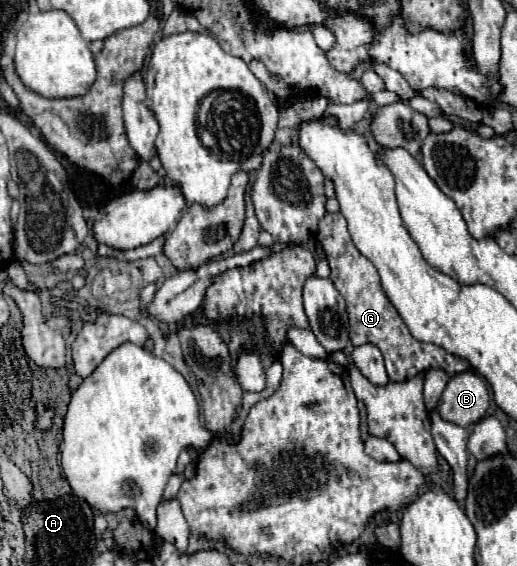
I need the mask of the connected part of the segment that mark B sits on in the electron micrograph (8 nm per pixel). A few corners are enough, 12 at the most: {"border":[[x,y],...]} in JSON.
{"border":[[450,378],[436,412],[462,428],[484,418],[486,380]]}

